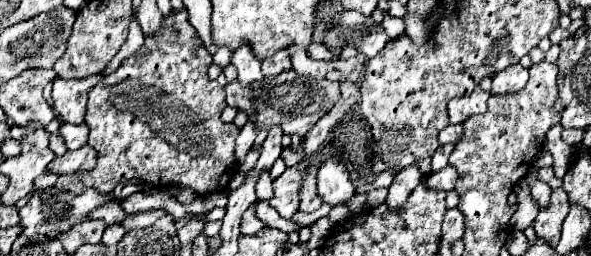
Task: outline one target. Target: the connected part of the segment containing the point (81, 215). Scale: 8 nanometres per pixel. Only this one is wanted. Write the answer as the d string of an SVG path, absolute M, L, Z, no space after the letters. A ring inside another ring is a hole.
M42 188L42 190L34 190L30 200L18 210L20 212L20 224L24 226L22 234L24 236L32 236L32 234L44 234L50 238L60 238L64 232L70 232L72 226L84 222L92 210L96 210L98 206L106 204L108 200L112 200L112 192L102 194L94 188L84 190L82 194L72 194L70 190L58 190L58 188Z

